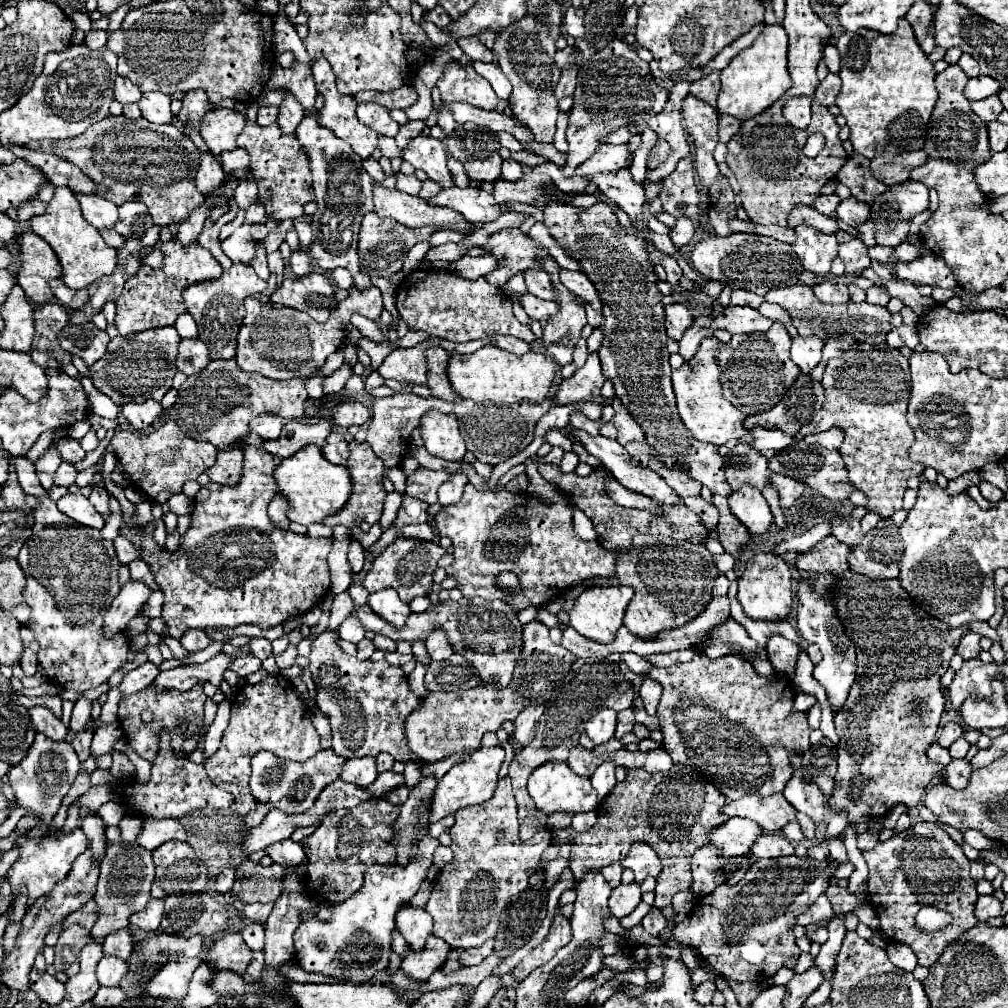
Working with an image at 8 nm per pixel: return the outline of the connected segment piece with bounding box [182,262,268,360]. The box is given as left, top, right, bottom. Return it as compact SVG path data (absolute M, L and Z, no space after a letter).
M234 262L232 268L224 270L220 278L204 280L204 282L192 284L192 286L188 286L188 290L184 290L182 296L184 296L186 312L196 320L200 340L208 346L212 360L228 360L228 358L232 358L232 354L236 354L236 334L238 334L240 322L246 314L244 298L264 292L266 286L268 284L256 276L252 266Z

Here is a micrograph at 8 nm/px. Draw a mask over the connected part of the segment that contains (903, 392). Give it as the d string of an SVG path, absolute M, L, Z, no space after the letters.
M858 346L852 350L846 350L840 358L832 358L824 368L824 404L822 410L812 418L810 424L806 424L800 434L816 434L830 428L838 428L844 432L844 442L838 448L842 454L844 466L848 470L848 482L866 494L868 504L866 508L872 512L878 512L882 518L892 516L896 510L902 508L904 490L908 488L908 478L920 476L924 472L924 466L918 462L912 462L908 458L908 446L912 444L912 428L906 422L906 408L910 398L910 368L908 358L900 354L896 348L876 348L876 346Z

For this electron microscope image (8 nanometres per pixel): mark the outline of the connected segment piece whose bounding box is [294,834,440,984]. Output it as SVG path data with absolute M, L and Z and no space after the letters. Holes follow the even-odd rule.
M426 834L418 844L418 860L410 862L406 868L400 868L396 864L370 866L366 870L362 888L352 898L348 898L348 902L334 906L334 914L328 922L322 922L318 918L302 922L294 934L294 960L298 962L298 966L306 972L332 976L338 982L370 984L380 970L388 968L388 958L392 952L392 932L396 930L396 912L418 892L420 882L426 878L426 872L432 866L432 854L438 844L438 838ZM330 962L340 962L346 968L328 968ZM356 964L370 970L356 970Z

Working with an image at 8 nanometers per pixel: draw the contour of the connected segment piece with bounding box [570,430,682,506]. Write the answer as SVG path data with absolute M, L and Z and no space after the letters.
M570 430L570 434L572 434L574 438L580 438L580 442L584 442L586 450L588 450L590 454L594 454L596 458L600 458L600 460L604 462L604 466L608 466L608 470L614 474L614 478L616 478L624 488L636 490L638 494L644 494L644 496L650 496L650 498L658 500L660 504L668 504L668 506L682 504L680 496L664 482L664 478L662 478L660 474L656 474L654 470L650 470L650 468L646 468L646 466L636 464L636 462L630 458L630 454L624 450L624 446L618 444L616 440L608 440L608 438L604 438L604 436L592 438L590 434L584 434L584 432L580 432L580 430Z

